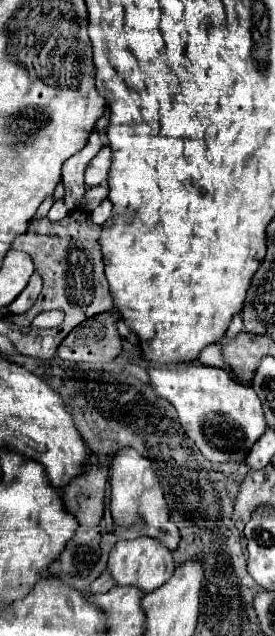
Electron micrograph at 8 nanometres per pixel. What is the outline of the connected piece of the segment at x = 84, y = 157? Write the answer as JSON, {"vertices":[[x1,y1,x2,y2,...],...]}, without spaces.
{"vertices":[[98,132,90,134,88,144,82,148,82,152,74,154,72,158,66,160,62,168,62,182,64,182,64,204,74,210,80,206,84,194,86,194,86,184,84,184,84,170,90,164,90,160,100,152,102,140]]}

